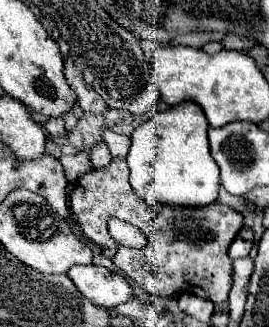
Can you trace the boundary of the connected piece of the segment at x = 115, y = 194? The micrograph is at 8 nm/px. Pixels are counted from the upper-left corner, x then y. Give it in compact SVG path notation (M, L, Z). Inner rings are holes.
M112 158L108 166L92 168L82 174L70 194L70 206L72 216L78 220L86 238L100 248L116 248L112 262L148 294L172 296L176 292L192 292L214 304L228 300L232 288L232 260L228 258L228 248L244 228L244 216L234 208L218 202L202 208L146 206L132 190L128 166L122 158ZM110 218L120 218L140 228L146 236L146 246L134 250L116 244L106 228Z

